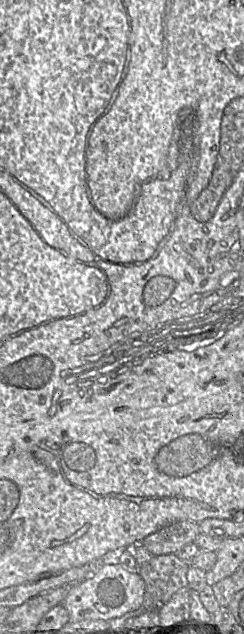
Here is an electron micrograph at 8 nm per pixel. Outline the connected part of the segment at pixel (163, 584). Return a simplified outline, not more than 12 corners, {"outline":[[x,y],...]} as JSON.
{"outline":[[153,556],[138,567],[142,608],[159,610],[188,588],[189,562]]}

